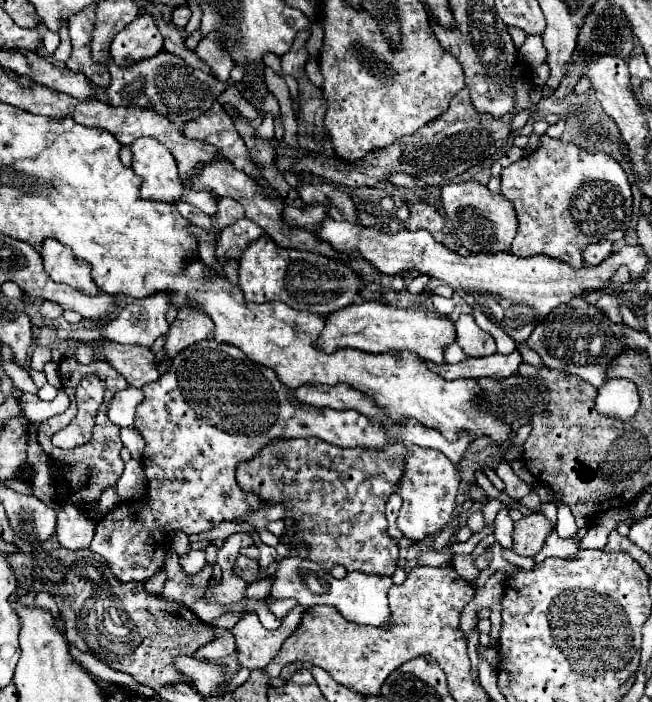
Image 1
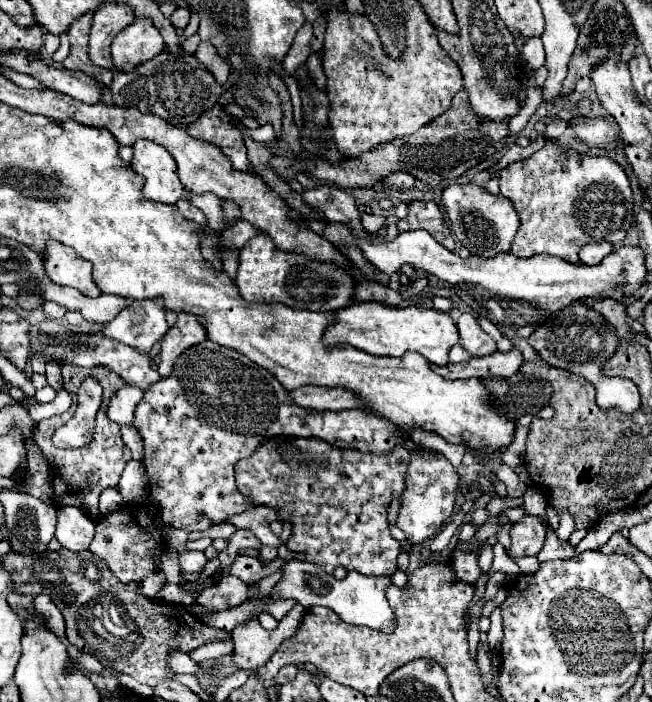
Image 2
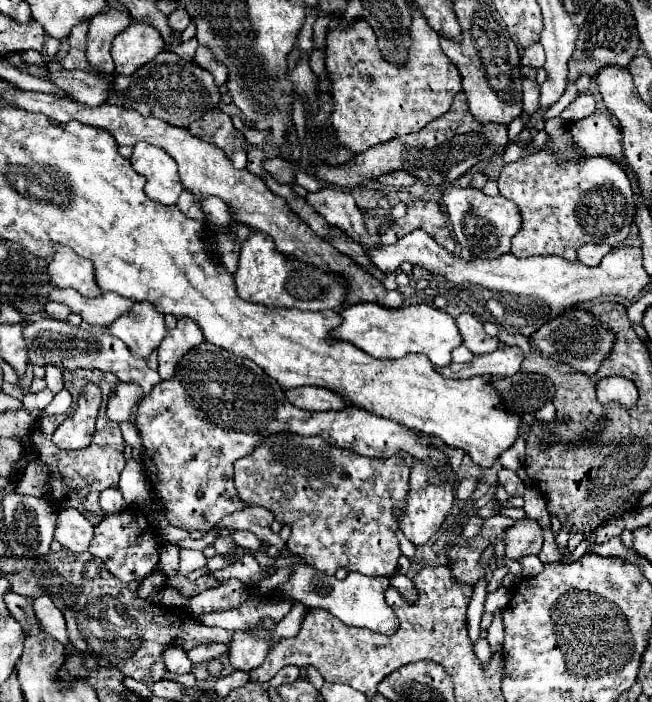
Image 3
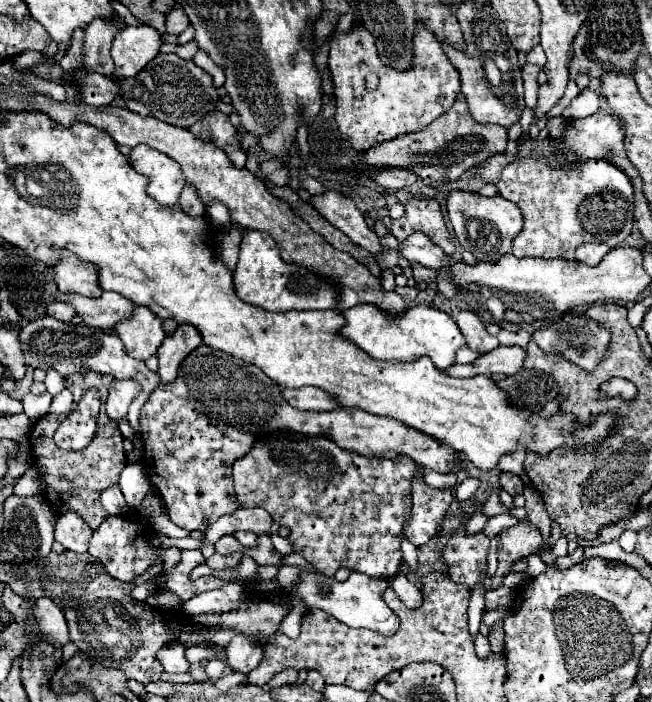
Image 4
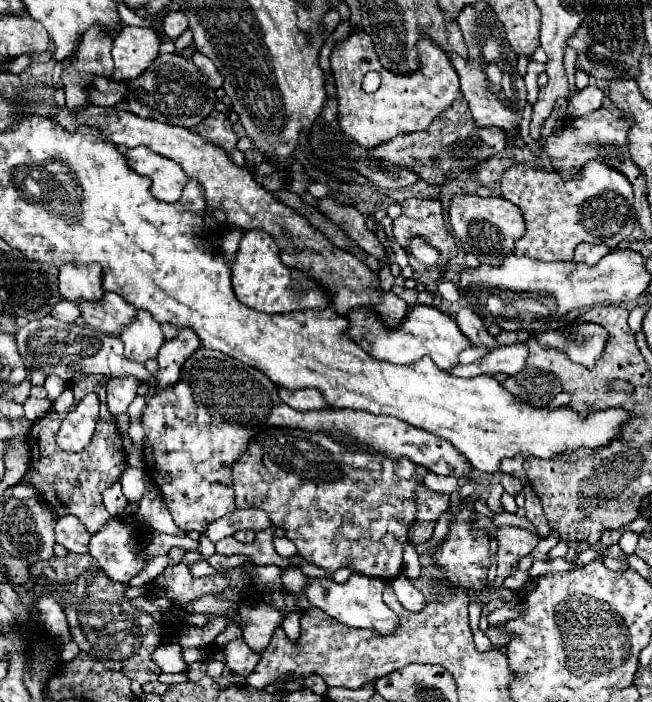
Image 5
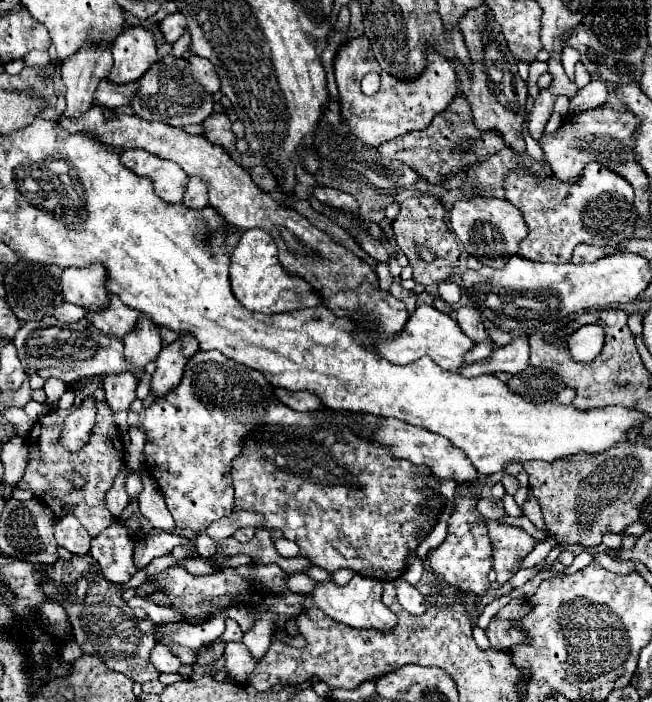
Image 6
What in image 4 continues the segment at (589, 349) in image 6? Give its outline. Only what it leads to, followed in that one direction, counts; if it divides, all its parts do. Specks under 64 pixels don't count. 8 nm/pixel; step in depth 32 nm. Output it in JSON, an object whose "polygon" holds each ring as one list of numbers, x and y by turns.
{"polygon":[[566,312,558,322,552,322,550,326,546,326,542,330,536,330,532,334,532,340,542,348,542,352,558,354,558,356,570,360,572,364,576,364,582,370,594,372,594,368,600,364,600,360,608,352,610,332,602,324,598,324,596,320,590,320,586,314]]}

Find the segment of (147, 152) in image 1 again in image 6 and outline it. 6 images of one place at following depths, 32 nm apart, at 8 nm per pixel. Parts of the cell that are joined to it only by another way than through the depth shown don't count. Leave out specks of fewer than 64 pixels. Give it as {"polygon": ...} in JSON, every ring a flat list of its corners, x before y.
{"polygon":[[142,148,124,150,122,164,128,166,134,174,150,178,154,182,156,196,160,196,164,202,174,204,182,200,188,176,184,174,182,168,178,168,178,164,172,164,170,160,144,152]]}

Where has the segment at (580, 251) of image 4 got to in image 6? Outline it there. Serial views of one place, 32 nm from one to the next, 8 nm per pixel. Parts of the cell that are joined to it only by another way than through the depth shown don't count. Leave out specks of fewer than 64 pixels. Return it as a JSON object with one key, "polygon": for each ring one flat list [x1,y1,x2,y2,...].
{"polygon":[[578,244,574,248,572,254,572,262,574,264,582,264,582,262,596,262,606,254,604,246,590,246,590,244]]}

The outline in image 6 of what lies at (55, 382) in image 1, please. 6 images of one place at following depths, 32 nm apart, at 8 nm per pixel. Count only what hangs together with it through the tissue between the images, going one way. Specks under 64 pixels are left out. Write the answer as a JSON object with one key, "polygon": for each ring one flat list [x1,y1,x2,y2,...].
{"polygon":[[48,378,46,384,44,384,44,390,46,390,46,400,48,400,50,408,54,408,56,402,58,402,58,398,60,398,60,396,64,394,64,390,66,390,66,384,64,384,62,380,58,380,58,378]]}

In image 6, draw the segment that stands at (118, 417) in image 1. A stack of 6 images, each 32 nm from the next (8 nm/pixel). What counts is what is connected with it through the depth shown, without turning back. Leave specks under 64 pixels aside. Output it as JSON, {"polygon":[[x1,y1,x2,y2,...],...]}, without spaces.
{"polygon":[[132,374,126,376,104,376,106,402,112,412,124,412,136,400,138,380]]}

